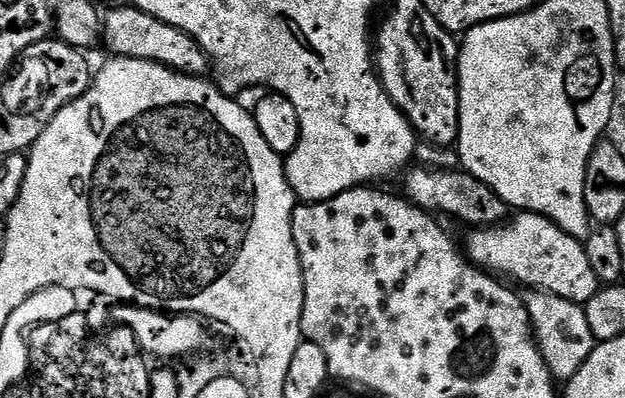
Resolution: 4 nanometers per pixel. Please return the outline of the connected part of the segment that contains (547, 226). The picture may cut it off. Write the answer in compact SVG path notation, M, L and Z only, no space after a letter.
M520 212L498 227L475 227L468 233L471 234L467 237L467 249L465 245L467 260L476 269L503 279L512 277L516 286L540 289L582 306L586 306L587 301L593 299L593 295L597 295L601 288L597 275L593 275L593 267L589 264L586 244L580 238L570 237L564 229L557 227L548 217L542 217L539 213Z

